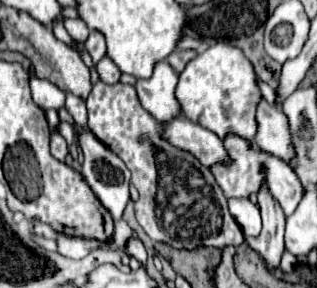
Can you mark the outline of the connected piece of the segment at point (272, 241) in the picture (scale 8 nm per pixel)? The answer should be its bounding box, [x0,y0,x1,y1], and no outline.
[246,188,284,270]

